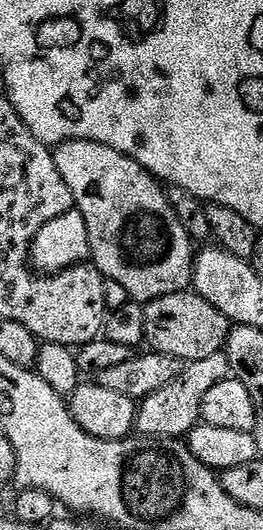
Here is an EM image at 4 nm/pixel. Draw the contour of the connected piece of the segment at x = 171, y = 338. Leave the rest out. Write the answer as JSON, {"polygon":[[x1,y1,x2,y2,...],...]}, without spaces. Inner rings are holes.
{"polygon":[[185,291,159,297,147,302,144,310,144,341,149,350,165,353,176,358,177,362,187,363,207,359,221,352,228,339,230,322,206,299,194,291]]}

